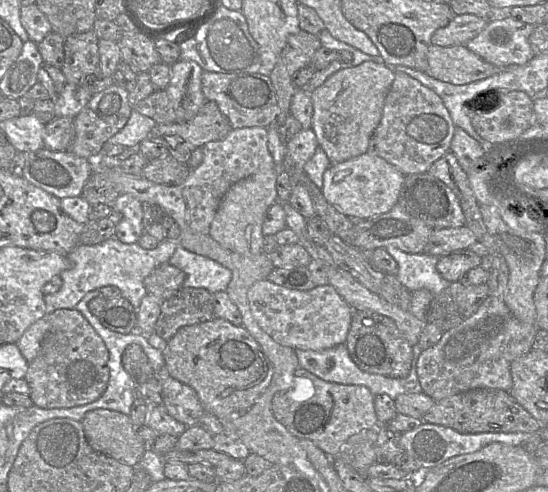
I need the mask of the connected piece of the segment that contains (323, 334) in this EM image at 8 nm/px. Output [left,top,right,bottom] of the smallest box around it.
[248,279,353,351]

